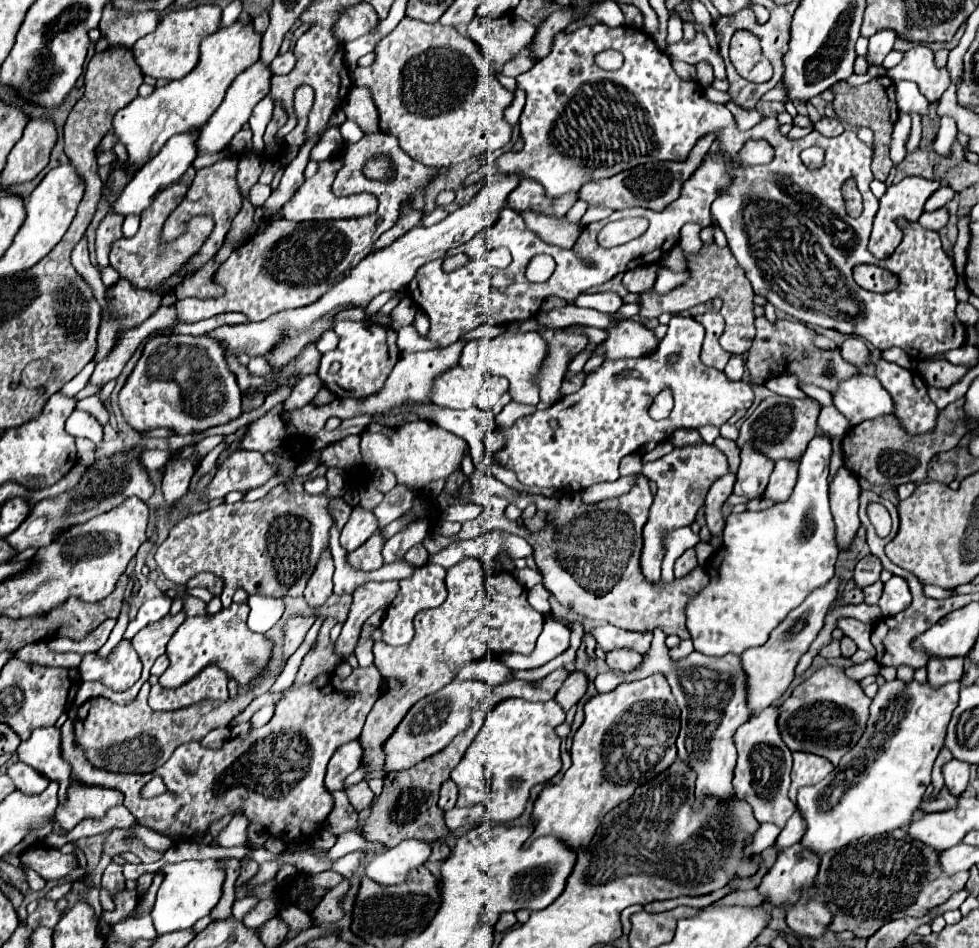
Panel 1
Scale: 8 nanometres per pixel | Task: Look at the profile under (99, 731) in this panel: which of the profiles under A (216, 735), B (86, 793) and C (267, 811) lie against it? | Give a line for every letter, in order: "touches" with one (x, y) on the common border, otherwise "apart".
A: touches (211, 730)
B: apart
C: touches (121, 772)

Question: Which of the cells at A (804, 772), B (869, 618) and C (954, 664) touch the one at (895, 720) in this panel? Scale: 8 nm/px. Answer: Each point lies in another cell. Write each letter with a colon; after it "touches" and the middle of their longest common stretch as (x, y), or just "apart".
A: touches (814, 783)
B: apart
C: touches (942, 685)

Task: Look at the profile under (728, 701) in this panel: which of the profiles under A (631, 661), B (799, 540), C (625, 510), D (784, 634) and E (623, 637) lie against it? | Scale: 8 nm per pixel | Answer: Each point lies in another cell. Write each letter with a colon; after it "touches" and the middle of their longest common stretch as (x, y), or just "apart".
A: touches (635, 668)
B: touches (716, 656)
C: touches (661, 629)
D: touches (745, 685)
E: touches (651, 643)

